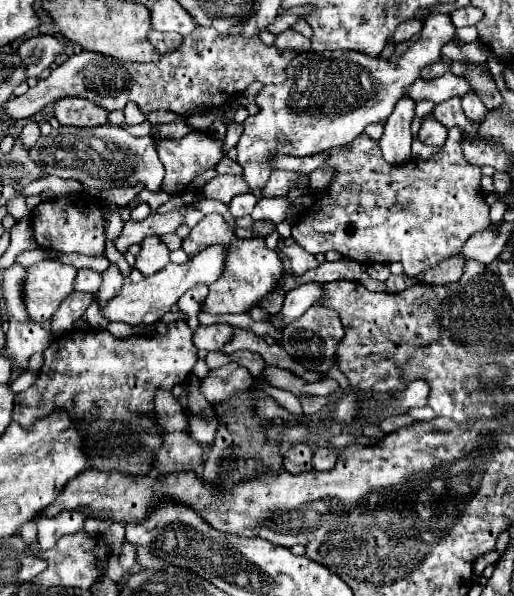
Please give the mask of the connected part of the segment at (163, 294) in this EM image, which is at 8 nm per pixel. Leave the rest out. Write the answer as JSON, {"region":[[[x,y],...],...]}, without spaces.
{"region":[[[209,245],[209,247],[201,249],[201,253],[195,253],[193,257],[189,257],[187,263],[183,263],[183,265],[169,263],[165,269],[157,271],[151,277],[145,277],[139,283],[129,281],[129,269],[123,265],[123,277],[125,277],[123,289],[117,297],[113,297],[107,303],[107,307],[103,309],[103,317],[107,321],[123,321],[133,327],[139,323],[145,323],[145,325],[155,323],[179,301],[179,297],[185,291],[189,291],[197,285],[211,285],[213,281],[217,281],[221,271],[225,269],[225,253],[227,253],[227,249],[223,245]]]}

